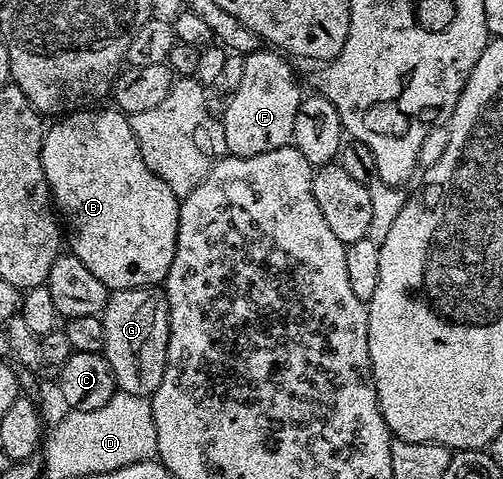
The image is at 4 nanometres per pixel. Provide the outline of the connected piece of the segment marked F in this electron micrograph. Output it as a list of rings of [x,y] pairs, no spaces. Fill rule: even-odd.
[[[259,48],[245,55],[241,62],[242,71],[238,74],[238,87],[235,88],[226,111],[220,114],[226,141],[226,154],[260,156],[260,152],[272,152],[281,146],[291,145],[292,124],[296,124],[296,108],[300,108],[304,97],[304,90],[298,87],[298,78],[290,67],[291,59],[273,48]]]

